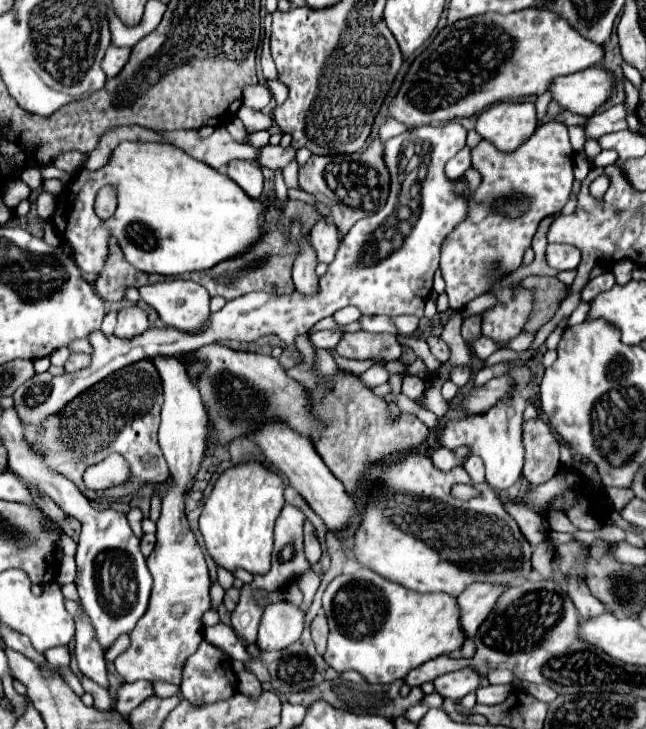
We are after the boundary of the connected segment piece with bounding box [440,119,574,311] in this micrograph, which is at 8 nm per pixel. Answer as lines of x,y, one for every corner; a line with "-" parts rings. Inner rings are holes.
548,121
538,125
532,137
516,149
516,153
500,153
492,143
480,141
478,147
472,149
472,169
482,175
480,185
476,187
474,195
468,195
468,215
456,229
448,233
442,243
442,259
440,259
440,273
446,281
446,293
450,299
450,307
454,311
464,309
464,305
484,293
488,293
494,281
510,275
522,265
526,249
532,245
532,237
544,217
558,215
570,199
572,183
574,183
574,149
568,139
568,127
560,121

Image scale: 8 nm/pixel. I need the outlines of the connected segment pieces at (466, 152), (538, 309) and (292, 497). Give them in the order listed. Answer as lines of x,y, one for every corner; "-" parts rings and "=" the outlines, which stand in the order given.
464,147
446,163
446,177
460,179
468,169
470,169
470,147
=
526,277
522,279
522,285
534,293
534,309
524,325
526,333
534,333
554,317
568,287
556,277
=
286,487
286,491
284,491
284,497
286,497
286,503
290,503
290,505
294,505
294,507
298,507
298,509
302,509
302,513
316,525
316,529
318,529
318,533
320,533
320,539
324,537
324,533
326,533
326,529
324,529
324,523
320,523
320,517
316,517
316,515
312,515
312,509
308,507
308,503
292,489
292,487

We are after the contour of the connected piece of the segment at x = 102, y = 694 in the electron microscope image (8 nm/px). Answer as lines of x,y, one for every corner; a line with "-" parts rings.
82,675
82,687
84,687
84,691
86,693
90,693
92,697
94,697
94,707
96,709
102,709
102,711
108,711
110,709
110,705
112,705
112,699
110,699
110,695
108,695
108,689
104,689
104,687
100,687
98,683
94,683
94,681
90,681
88,677
84,677

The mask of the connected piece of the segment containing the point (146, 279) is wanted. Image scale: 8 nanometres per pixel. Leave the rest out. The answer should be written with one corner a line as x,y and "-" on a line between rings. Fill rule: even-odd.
112,239
110,241
110,257
94,283
96,293
104,301
120,301
120,299
124,299
124,289
142,287
148,283
150,283
150,275
128,265
116,239

